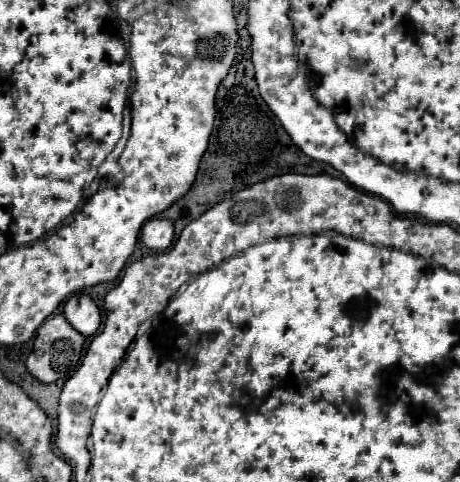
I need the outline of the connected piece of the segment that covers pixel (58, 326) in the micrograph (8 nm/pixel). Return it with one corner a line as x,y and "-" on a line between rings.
53,314
49,316
37,330
35,334
35,346
33,352
27,358
27,370
39,380
39,382
55,382
55,380
63,380
69,378
77,366
79,366
79,358
83,352
83,344
85,344
85,336
79,334
63,314

